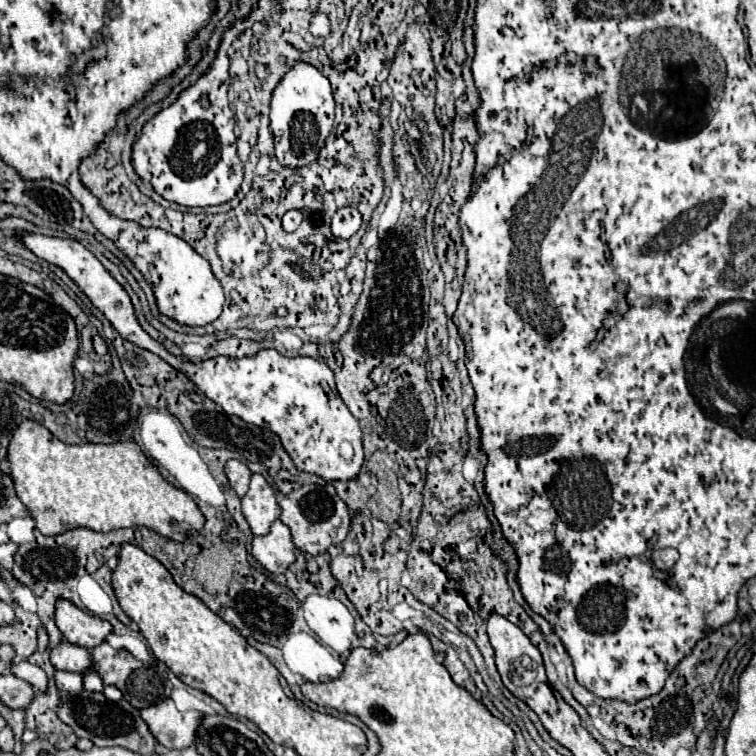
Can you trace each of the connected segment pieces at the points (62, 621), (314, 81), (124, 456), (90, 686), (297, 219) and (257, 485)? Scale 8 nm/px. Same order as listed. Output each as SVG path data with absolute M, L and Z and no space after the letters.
M66 598L56 600L54 620L58 630L68 642L84 646L84 648L98 646L106 638L106 634L112 630L112 626L106 620L98 616L90 616L88 612L82 612L78 606L74 606Z
M296 62L280 80L272 94L270 128L274 132L276 158L286 166L306 166L318 158L318 152L332 130L334 94L328 78L308 62Z
M24 420L16 428L8 444L8 466L16 496L28 508L30 516L36 522L36 528L42 534L58 534L80 526L96 532L110 532L128 526L146 526L148 530L160 536L184 542L196 536L204 526L204 516L196 502L192 500L192 496L166 482L158 468L142 454L138 444L132 440L114 444L90 444L90 442L64 444L56 436L52 436L46 428L42 428L38 422Z
M86 670L82 674L82 678L84 678L84 688L86 690L90 690L90 692L102 692L104 690L102 680L100 680L100 676L94 670Z
M290 210L290 212L286 212L284 218L282 218L282 228L284 228L286 232L294 232L300 222L302 222L302 214L300 214L298 210Z
M252 474L250 488L242 498L242 514L248 520L252 534L256 536L266 534L270 524L280 516L274 490L270 488L262 474Z

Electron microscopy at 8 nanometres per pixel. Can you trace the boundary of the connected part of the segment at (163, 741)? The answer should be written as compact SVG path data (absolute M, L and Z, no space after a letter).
M170 698L150 708L140 710L142 720L148 724L150 734L164 748L186 748L194 744L200 712L180 712Z

